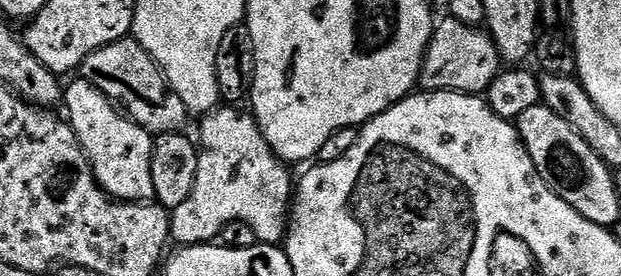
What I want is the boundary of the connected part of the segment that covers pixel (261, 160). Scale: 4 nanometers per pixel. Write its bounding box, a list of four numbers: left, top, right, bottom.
[169,106,295,246]

